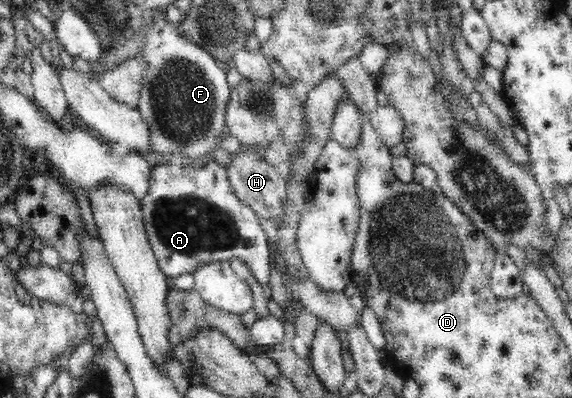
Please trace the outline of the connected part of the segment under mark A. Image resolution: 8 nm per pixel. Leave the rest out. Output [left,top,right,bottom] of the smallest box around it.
[140,162,271,285]

